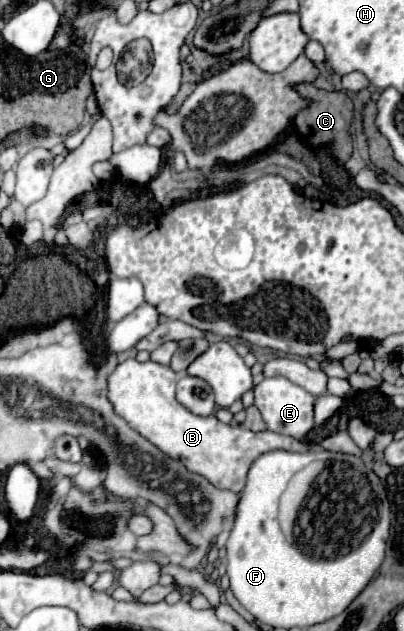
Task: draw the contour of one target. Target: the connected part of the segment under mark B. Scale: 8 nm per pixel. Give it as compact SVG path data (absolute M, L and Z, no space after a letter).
M128 358L120 362L116 370L110 374L108 398L114 406L114 412L120 414L136 432L140 432L166 456L180 460L190 472L204 476L216 488L242 492L252 462L266 452L306 452L306 444L298 442L292 436L276 434L270 430L256 434L242 426L222 424L220 420L216 420L216 416L204 418L192 414L174 398L174 384L178 382L178 378L178 372L158 362L138 362L134 358Z

